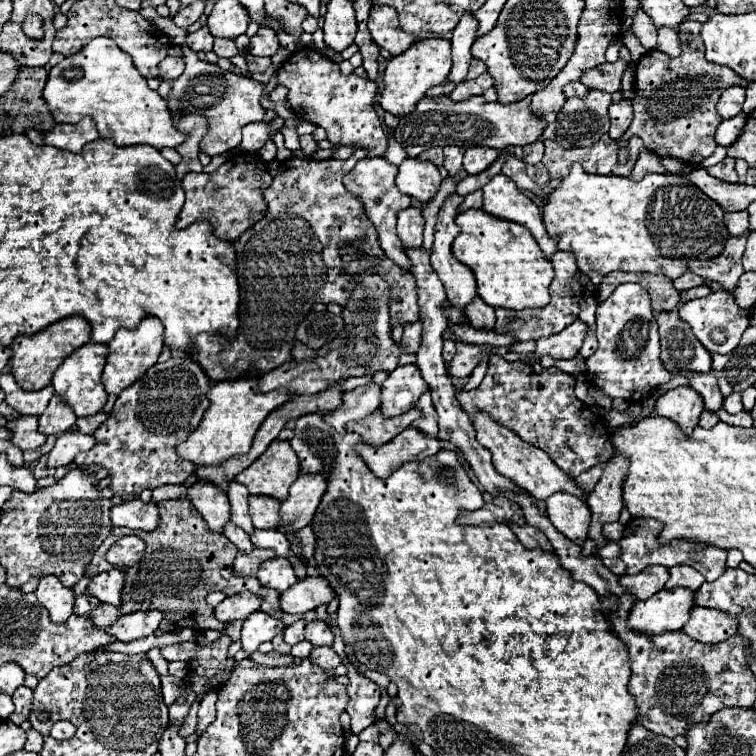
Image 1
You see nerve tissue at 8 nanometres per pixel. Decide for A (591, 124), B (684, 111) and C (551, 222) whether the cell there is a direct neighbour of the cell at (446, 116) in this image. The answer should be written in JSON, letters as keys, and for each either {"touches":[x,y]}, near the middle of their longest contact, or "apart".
{"A":{"touches":[542,131]},"B":"apart","C":"apart"}

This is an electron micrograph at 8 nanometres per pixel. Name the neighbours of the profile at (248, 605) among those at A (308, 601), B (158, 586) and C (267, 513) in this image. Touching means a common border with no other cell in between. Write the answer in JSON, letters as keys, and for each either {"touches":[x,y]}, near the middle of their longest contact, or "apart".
{"A":"apart","B":{"touches":[250,592]},"C":"apart"}

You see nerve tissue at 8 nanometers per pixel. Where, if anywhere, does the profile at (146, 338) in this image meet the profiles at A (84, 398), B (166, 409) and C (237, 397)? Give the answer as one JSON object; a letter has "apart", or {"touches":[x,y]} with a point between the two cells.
{"A":{"touches":[102,371]},"B":{"touches":[136,379]},"C":"apart"}

